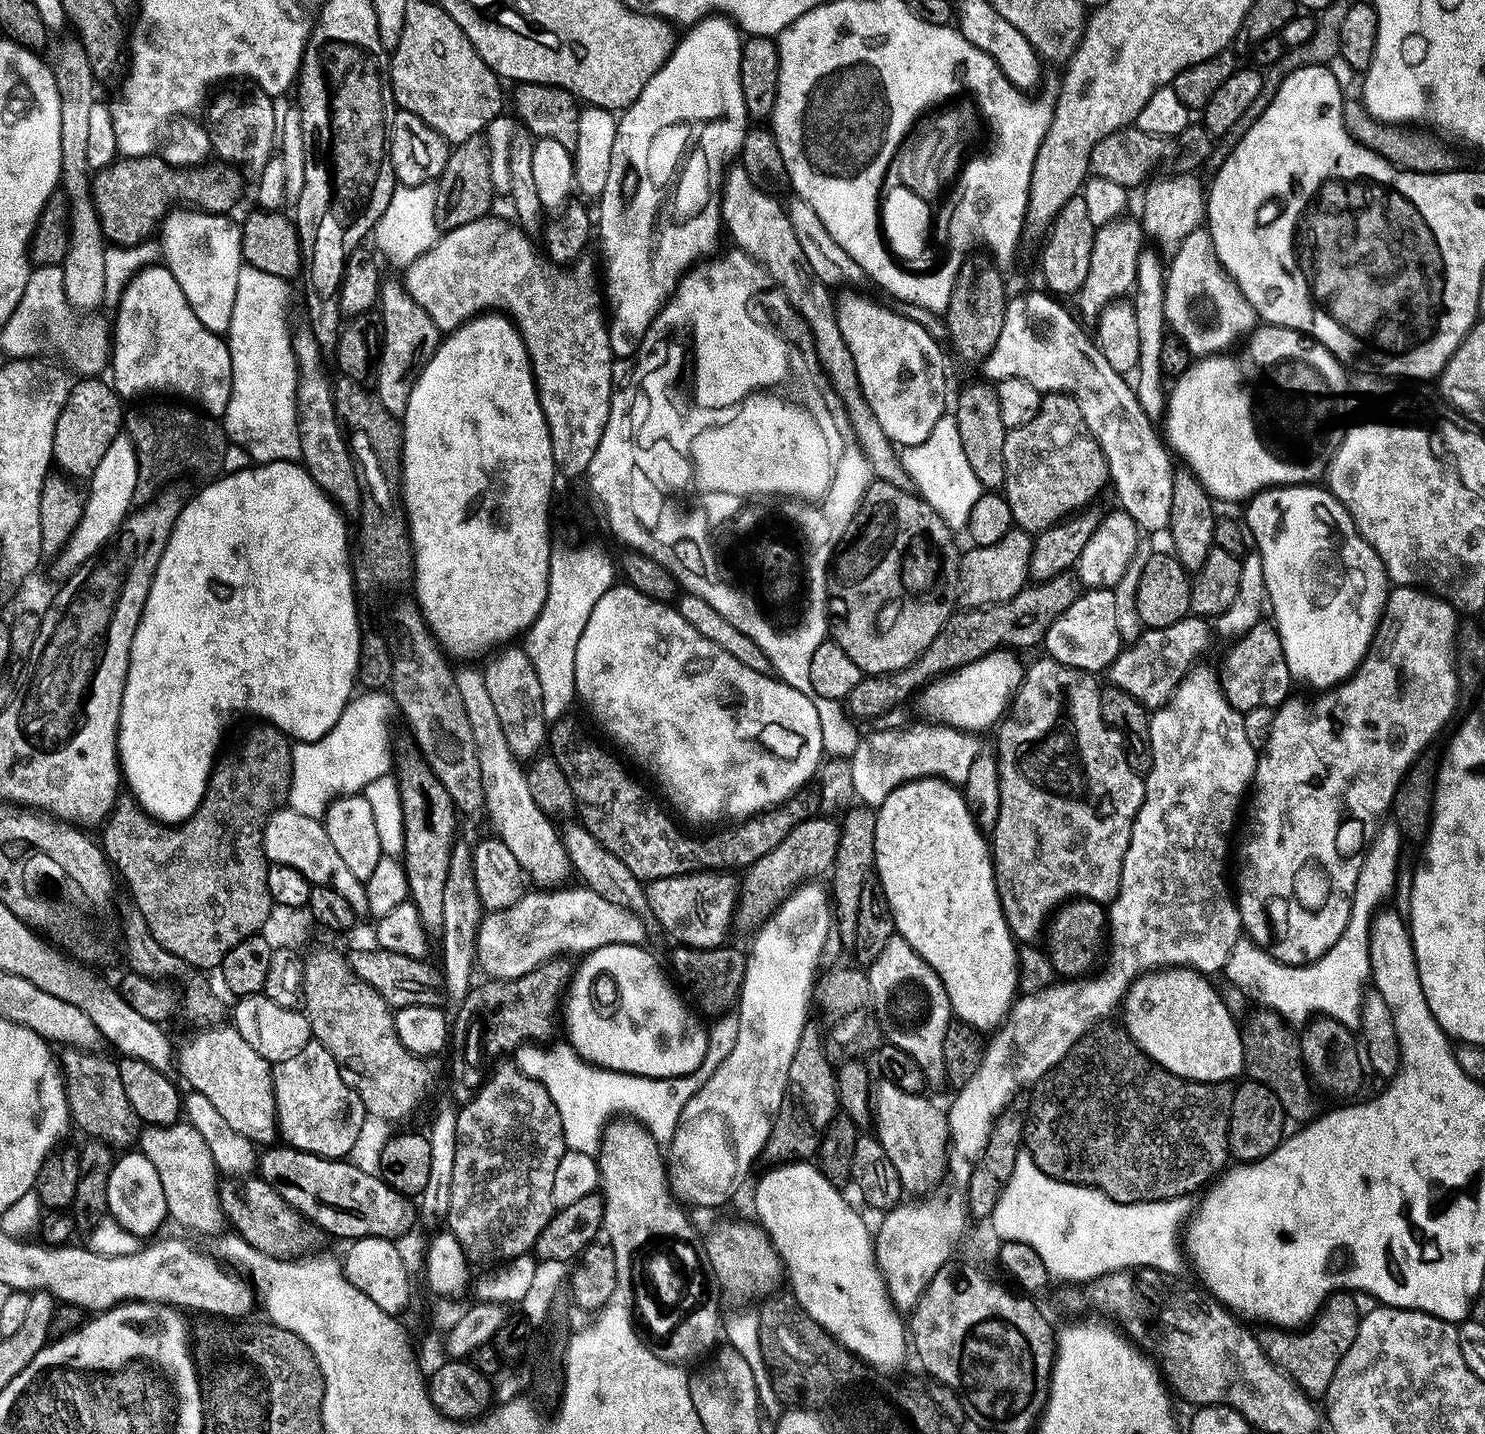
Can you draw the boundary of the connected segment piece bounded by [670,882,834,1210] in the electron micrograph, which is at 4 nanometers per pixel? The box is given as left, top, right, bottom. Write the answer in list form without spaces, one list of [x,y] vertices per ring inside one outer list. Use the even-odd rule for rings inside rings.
[[[805,882],[793,889],[768,919],[755,929],[752,953],[747,953],[744,981],[740,987],[738,1042],[734,1050],[730,1050],[726,1062],[722,1062],[722,1066],[718,1066],[713,1076],[705,1081],[702,1090],[686,1102],[673,1132],[670,1141],[670,1188],[681,1201],[689,1200],[692,1206],[716,1210],[719,1204],[726,1203],[743,1186],[752,1163],[764,1151],[776,1113],[784,1104],[790,1062],[794,1062],[794,1050],[798,1050],[798,1042],[809,1023],[808,1007],[814,1004],[814,985],[818,979],[816,967],[825,955],[828,937],[834,930],[834,909],[829,889],[818,883]]]

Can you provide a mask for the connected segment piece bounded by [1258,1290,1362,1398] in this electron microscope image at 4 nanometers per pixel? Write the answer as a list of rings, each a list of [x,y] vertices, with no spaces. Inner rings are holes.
[[[1347,1290],[1334,1292],[1325,1300],[1323,1308],[1317,1312],[1316,1319],[1303,1330],[1281,1330],[1271,1326],[1265,1327],[1264,1333],[1259,1333],[1258,1336],[1260,1348],[1270,1358],[1270,1362],[1277,1364],[1307,1396],[1324,1398],[1328,1395],[1328,1387],[1334,1378],[1334,1370],[1338,1366],[1338,1362],[1344,1357],[1346,1350],[1350,1350],[1350,1346],[1358,1334],[1361,1315],[1360,1308],[1355,1305],[1353,1293]]]

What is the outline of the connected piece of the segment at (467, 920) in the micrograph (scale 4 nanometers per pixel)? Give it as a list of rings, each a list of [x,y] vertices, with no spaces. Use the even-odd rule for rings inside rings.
[[[458,840],[451,852],[448,868],[448,878],[444,889],[443,901],[443,934],[440,939],[442,945],[442,988],[446,990],[447,1007],[452,1010],[459,1009],[464,1000],[470,995],[472,989],[472,968],[476,966],[476,934],[482,919],[482,904],[479,900],[475,878],[472,874],[473,849],[470,844]]]

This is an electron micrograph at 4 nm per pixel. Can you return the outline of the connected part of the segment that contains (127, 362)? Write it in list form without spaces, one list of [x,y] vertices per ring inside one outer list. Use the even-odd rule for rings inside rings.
[[[155,262],[141,269],[120,294],[120,304],[114,309],[115,326],[110,332],[110,383],[121,398],[144,396],[147,392],[169,392],[169,397],[185,396],[185,401],[199,406],[213,418],[223,417],[232,393],[232,359],[228,341],[216,336],[190,310],[182,286],[163,263]]]

